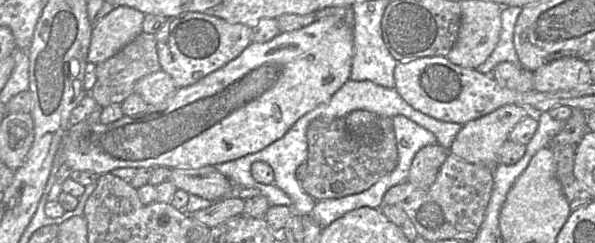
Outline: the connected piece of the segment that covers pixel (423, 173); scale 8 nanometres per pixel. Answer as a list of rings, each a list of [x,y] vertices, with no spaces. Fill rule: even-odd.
[[[438,143],[424,146],[413,158],[407,181],[419,189],[428,190],[447,156],[448,150]]]

